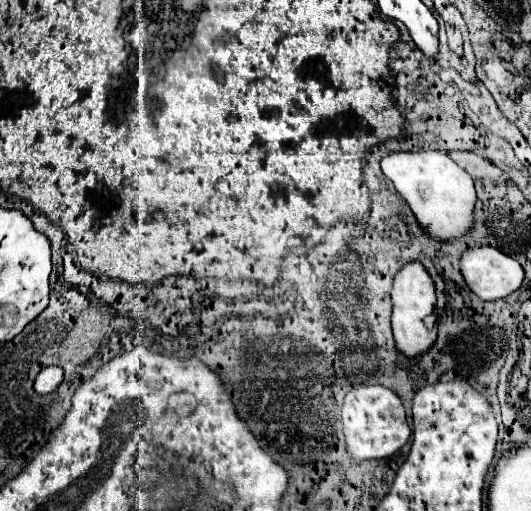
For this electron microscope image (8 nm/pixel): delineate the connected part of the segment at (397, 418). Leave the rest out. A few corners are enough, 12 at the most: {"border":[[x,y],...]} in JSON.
{"border":[[383,385],[349,391],[345,451],[387,459],[411,435],[401,399]]}

